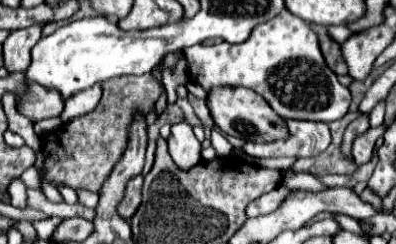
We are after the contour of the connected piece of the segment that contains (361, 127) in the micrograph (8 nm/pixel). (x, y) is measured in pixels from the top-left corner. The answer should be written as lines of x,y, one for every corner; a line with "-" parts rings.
360,115
354,123
350,123
346,127
346,133
344,133
344,139
342,139
342,155
348,159
348,161
354,161
352,159
352,153
350,153
350,147
352,147
352,141
362,135
366,129
370,129
370,123
368,123
368,115

